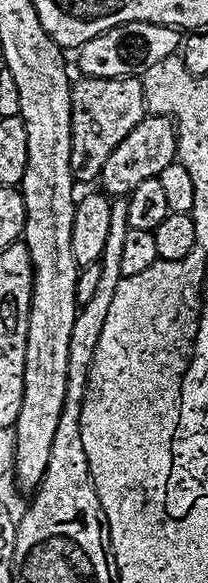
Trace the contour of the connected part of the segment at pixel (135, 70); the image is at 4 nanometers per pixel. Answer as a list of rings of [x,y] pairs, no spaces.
[[[123,22],[111,30],[103,30],[103,34],[95,34],[95,38],[83,42],[76,49],[80,75],[95,78],[144,77],[155,62],[163,62],[163,58],[174,55],[182,47],[183,36],[177,31],[174,25],[155,22]]]

